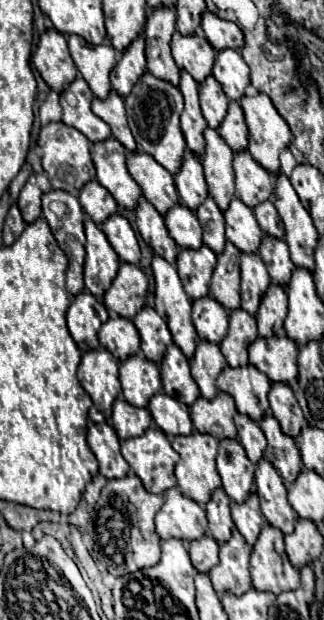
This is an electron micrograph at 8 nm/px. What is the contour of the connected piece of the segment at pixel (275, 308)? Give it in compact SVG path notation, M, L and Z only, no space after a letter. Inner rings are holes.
M270 284L268 290L262 296L260 308L256 312L256 322L258 322L258 334L260 336L274 336L282 334L282 322L288 312L288 298L284 296L284 286L280 284Z

